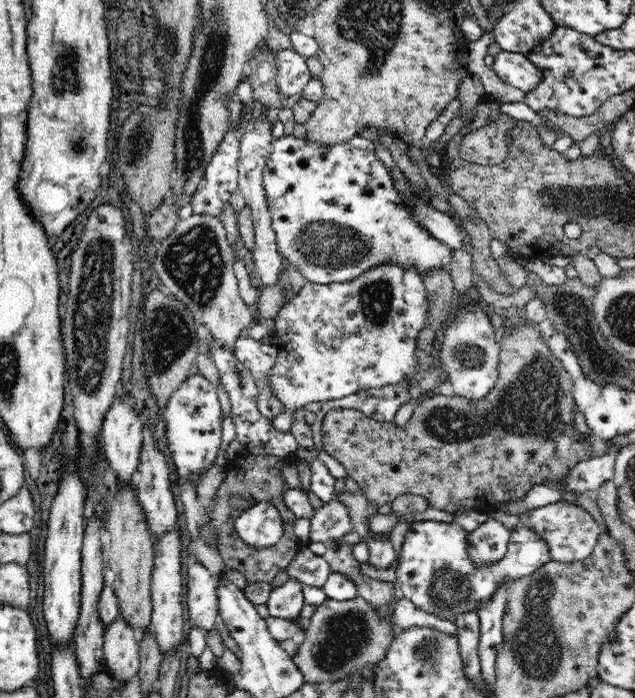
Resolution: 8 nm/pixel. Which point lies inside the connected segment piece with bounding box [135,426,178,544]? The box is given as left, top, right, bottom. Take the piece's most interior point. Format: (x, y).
(154, 492)

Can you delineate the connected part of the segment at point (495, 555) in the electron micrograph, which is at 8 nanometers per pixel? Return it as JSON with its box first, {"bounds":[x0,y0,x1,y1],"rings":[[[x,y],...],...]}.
{"bounds":[469,519,511,567],"rings":[[[490,519],[484,524],[480,524],[477,530],[472,533],[469,532],[469,556],[476,567],[493,563],[497,560],[502,560],[502,557],[506,556],[507,549],[510,543],[511,533],[508,531],[502,523]]]}

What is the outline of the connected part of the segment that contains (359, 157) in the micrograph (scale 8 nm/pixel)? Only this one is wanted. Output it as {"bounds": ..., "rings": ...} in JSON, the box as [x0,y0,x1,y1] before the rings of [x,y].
{"bounds":[262,134,452,284],"rings":[[[293,134],[290,136],[282,136],[282,138],[275,138],[272,144],[271,153],[262,174],[262,184],[266,191],[267,203],[269,206],[271,225],[276,235],[276,244],[278,252],[285,262],[289,262],[292,266],[296,267],[296,271],[306,279],[307,282],[328,284],[328,283],[342,283],[350,282],[350,280],[358,279],[362,274],[369,272],[374,266],[380,264],[395,264],[400,268],[414,269],[418,271],[420,277],[424,277],[427,273],[436,273],[437,271],[450,270],[452,263],[452,252],[447,244],[441,240],[430,235],[428,232],[410,213],[410,209],[404,205],[402,201],[402,193],[396,189],[394,179],[390,169],[382,163],[378,155],[376,155],[377,143],[366,140],[359,135],[354,136],[351,140],[340,142],[334,145],[320,145],[317,142],[311,142],[308,138],[297,138]]]}

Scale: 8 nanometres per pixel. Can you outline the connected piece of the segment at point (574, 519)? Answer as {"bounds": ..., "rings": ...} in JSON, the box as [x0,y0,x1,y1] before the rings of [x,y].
{"bounds":[525,502,604,562],"rings":[[[556,502],[530,509],[525,521],[534,533],[540,535],[550,549],[550,560],[556,562],[576,562],[593,554],[604,528],[580,505]]]}

